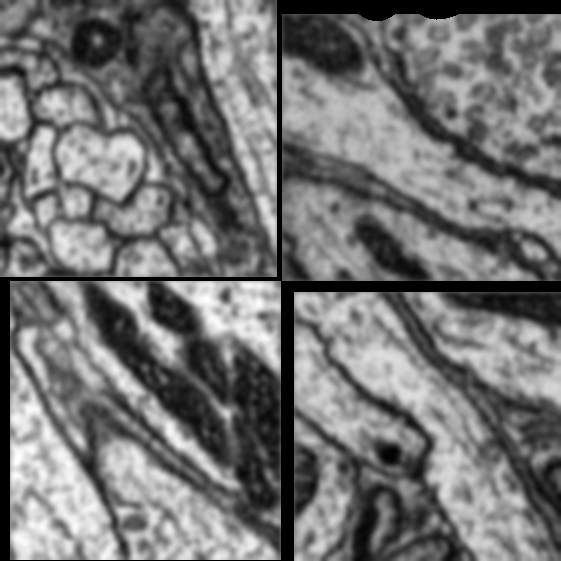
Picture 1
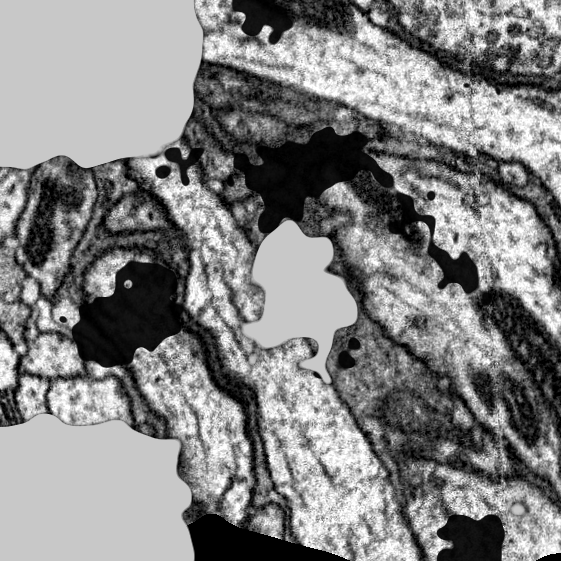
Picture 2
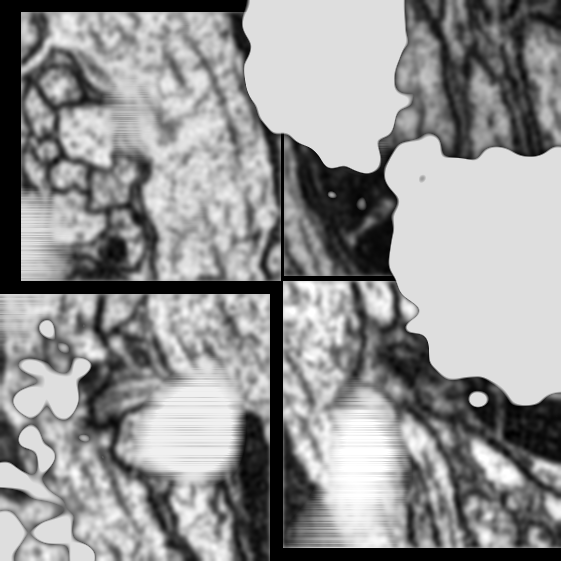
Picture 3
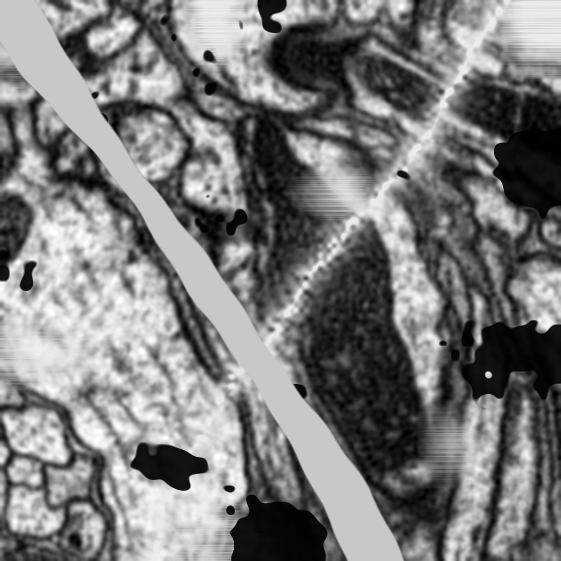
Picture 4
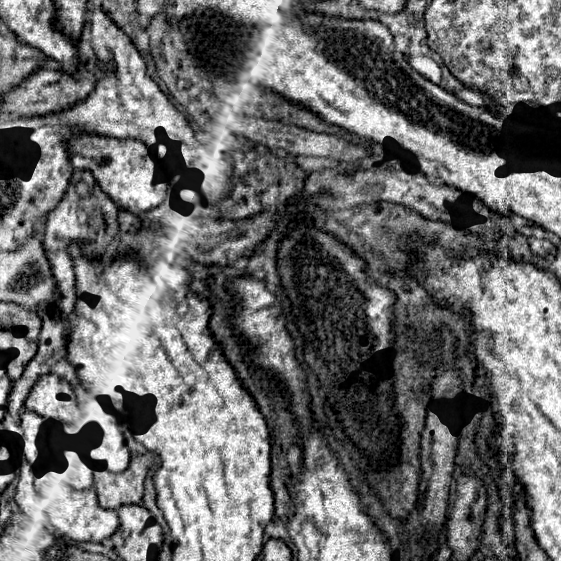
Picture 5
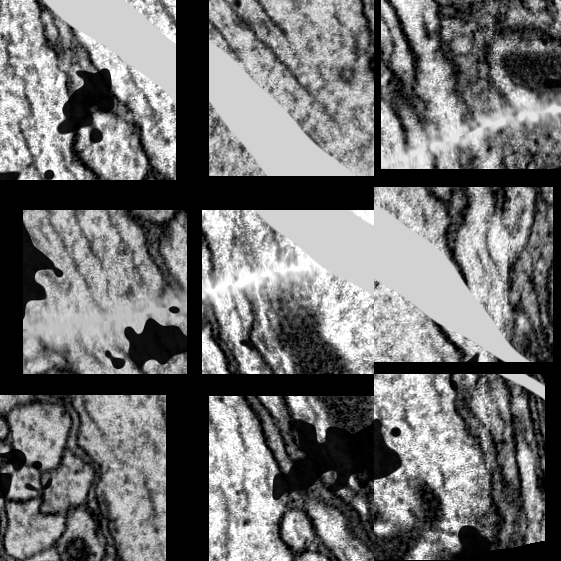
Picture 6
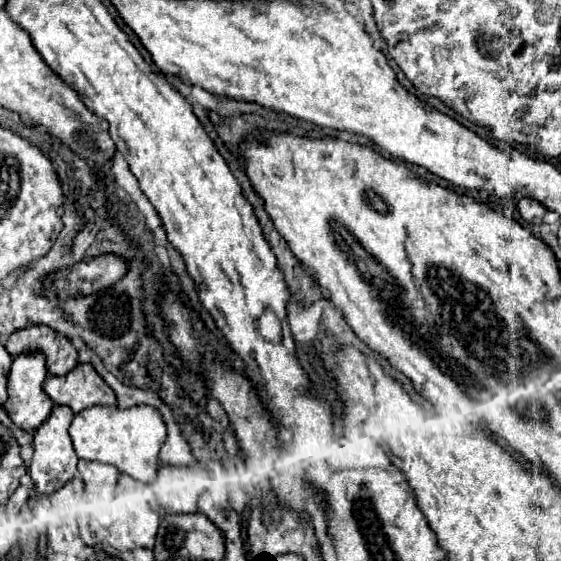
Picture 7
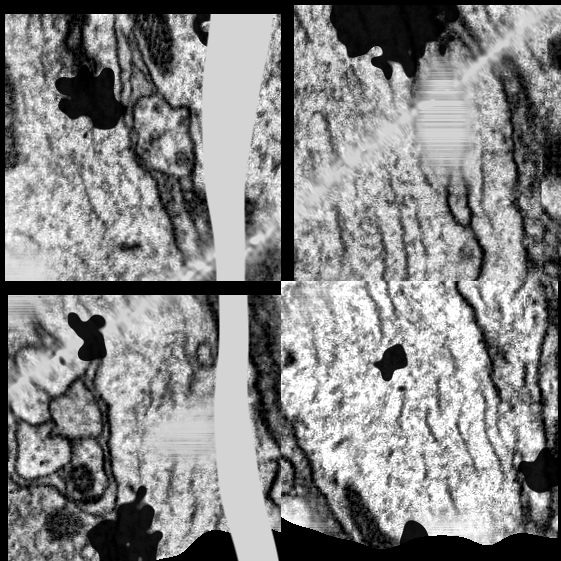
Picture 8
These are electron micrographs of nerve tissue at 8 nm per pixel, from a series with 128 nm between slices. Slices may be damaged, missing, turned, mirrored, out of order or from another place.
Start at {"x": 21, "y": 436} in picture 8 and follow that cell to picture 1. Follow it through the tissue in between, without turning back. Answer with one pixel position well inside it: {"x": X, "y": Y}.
{"x": 84, "y": 247}

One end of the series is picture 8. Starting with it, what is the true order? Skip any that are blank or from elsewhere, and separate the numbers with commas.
8, 6, 3, 4, 5, 2, 1, 7

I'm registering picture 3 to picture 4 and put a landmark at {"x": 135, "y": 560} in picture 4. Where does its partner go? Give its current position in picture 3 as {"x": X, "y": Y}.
{"x": 177, "y": 269}

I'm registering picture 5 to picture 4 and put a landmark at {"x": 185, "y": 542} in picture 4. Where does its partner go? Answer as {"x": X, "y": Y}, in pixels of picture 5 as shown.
{"x": 220, "y": 560}

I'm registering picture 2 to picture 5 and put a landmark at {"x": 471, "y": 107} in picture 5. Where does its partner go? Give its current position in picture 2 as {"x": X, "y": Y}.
{"x": 432, "y": 51}

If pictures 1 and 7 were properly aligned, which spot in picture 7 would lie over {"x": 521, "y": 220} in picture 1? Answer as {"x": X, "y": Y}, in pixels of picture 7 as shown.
{"x": 527, "y": 186}

